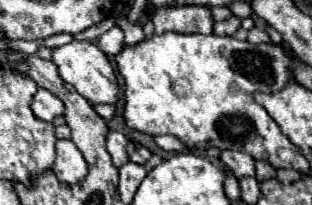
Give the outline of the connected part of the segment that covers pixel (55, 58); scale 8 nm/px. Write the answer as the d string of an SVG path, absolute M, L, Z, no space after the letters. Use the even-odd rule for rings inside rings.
M72 41L64 47L52 49L52 63L58 67L58 75L70 83L82 97L86 97L90 103L110 103L114 105L118 101L118 83L114 69L108 61L108 57L98 49L98 45L88 41Z

